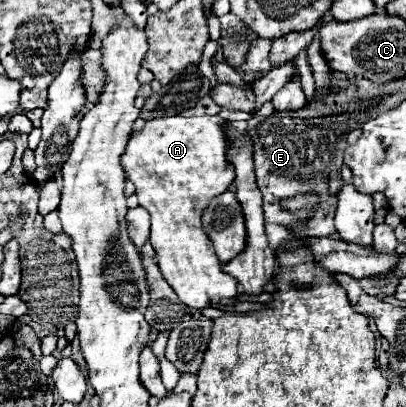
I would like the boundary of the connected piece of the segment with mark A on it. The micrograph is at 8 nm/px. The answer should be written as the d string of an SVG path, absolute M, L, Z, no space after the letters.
M160 117L148 121L142 131L134 133L128 141L128 147L122 155L122 167L128 179L136 185L138 203L152 217L150 243L158 255L158 267L168 281L168 285L178 295L180 303L204 311L208 307L234 307L238 303L238 281L222 271L222 263L218 261L212 241L202 231L202 211L206 205L220 193L228 189L234 181L234 165L226 159L228 151L228 133L226 121L216 117Z

